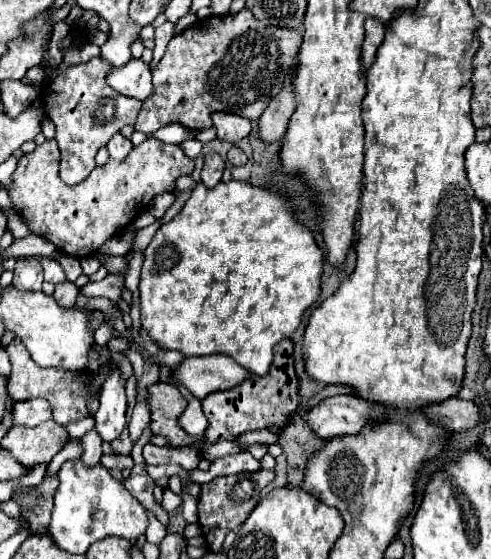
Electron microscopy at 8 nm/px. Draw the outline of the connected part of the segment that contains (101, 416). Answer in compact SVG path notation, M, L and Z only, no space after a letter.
M112 364L112 374L104 384L104 390L100 394L100 406L94 414L94 420L96 420L94 430L104 442L116 440L124 430L124 424L126 424L124 384L126 382L120 378L116 364Z

